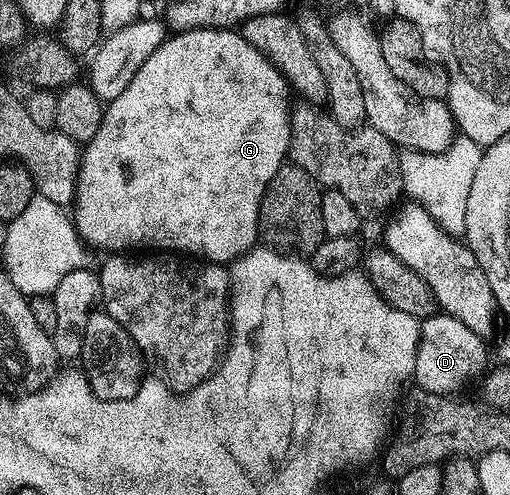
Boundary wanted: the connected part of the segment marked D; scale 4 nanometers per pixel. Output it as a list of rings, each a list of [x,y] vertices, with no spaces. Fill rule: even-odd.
[[[436,312],[433,316],[427,316],[419,325],[418,331],[418,346],[416,356],[416,366],[414,367],[413,381],[415,385],[424,391],[438,395],[451,395],[460,389],[469,377],[476,377],[484,368],[486,358],[485,339],[474,330],[469,330],[464,322],[459,319],[452,318],[450,315],[443,312]]]

